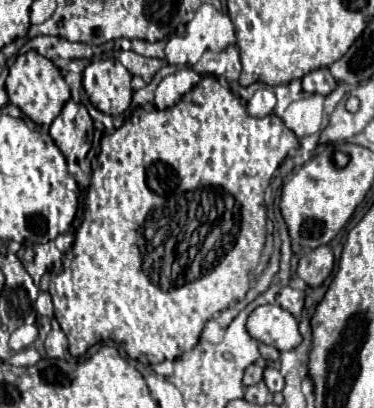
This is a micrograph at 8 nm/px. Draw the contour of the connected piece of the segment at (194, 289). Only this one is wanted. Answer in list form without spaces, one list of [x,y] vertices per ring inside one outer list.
[[[203,76],[201,82],[195,84],[193,90],[187,92],[171,108],[135,108],[121,128],[103,138],[101,152],[97,156],[97,168],[93,168],[87,194],[85,220],[75,234],[72,248],[63,257],[63,271],[51,273],[48,292],[54,305],[54,318],[69,338],[69,352],[73,356],[83,356],[97,342],[117,342],[127,344],[127,354],[131,358],[159,364],[163,360],[175,360],[177,356],[181,356],[181,352],[191,350],[199,342],[199,334],[207,320],[229,308],[229,304],[245,298],[245,292],[249,290],[249,278],[257,268],[265,244],[267,216],[263,206],[263,192],[269,186],[273,172],[293,148],[299,148],[299,140],[297,136],[293,136],[293,132],[289,132],[289,128],[285,128],[283,120],[277,114],[269,114],[263,118],[249,116],[245,104],[237,96],[233,96],[229,86],[215,76]]]

